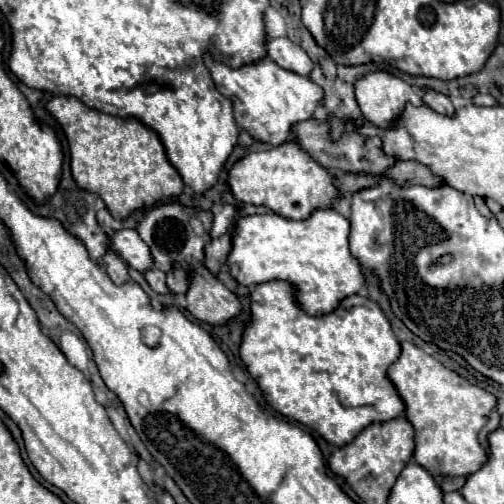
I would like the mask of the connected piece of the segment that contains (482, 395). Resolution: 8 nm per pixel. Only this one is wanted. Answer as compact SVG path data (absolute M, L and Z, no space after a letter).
M413 342L401 344L399 360L389 368L389 378L395 384L399 396L405 400L405 416L415 428L415 454L413 460L427 468L433 476L469 476L477 472L489 456L487 436L489 432L499 428L499 414L497 414L497 396L485 392L483 388L471 384L467 378L459 376L451 368L443 366L433 356L425 354Z

